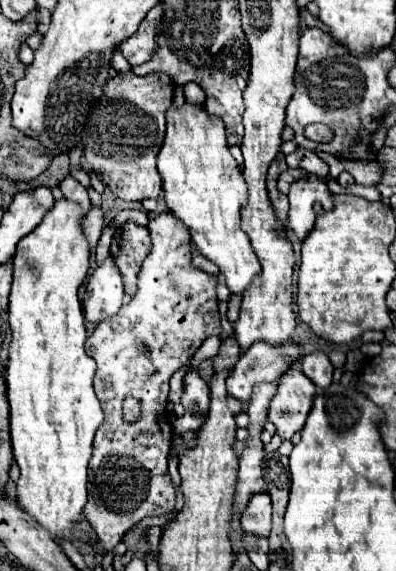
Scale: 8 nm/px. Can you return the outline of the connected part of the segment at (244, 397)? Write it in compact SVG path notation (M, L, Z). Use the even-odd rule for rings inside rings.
M253 343L253 347L239 357L229 377L225 379L227 393L239 399L243 405L249 401L249 391L253 383L265 379L277 379L285 363L293 365L303 357L303 349L297 347L265 347L265 343Z

